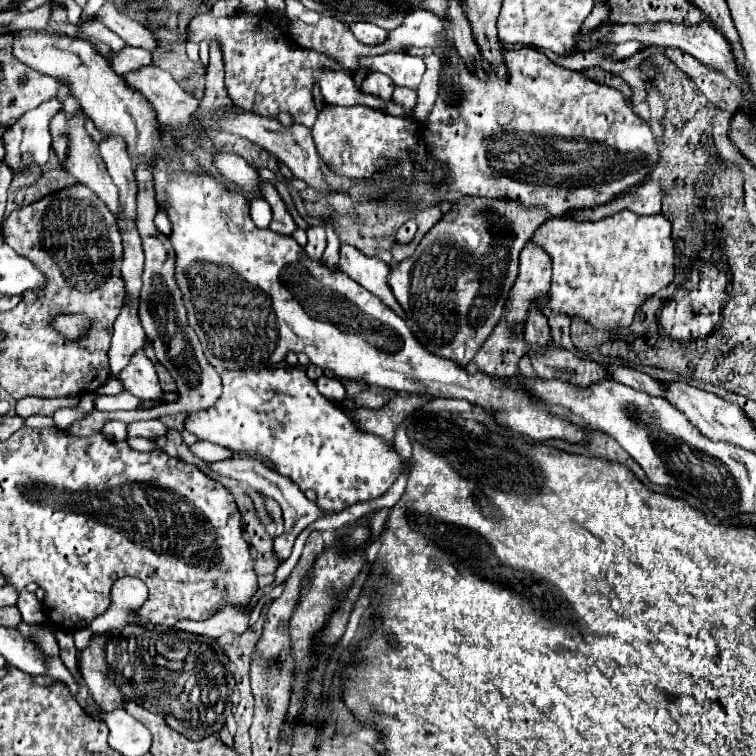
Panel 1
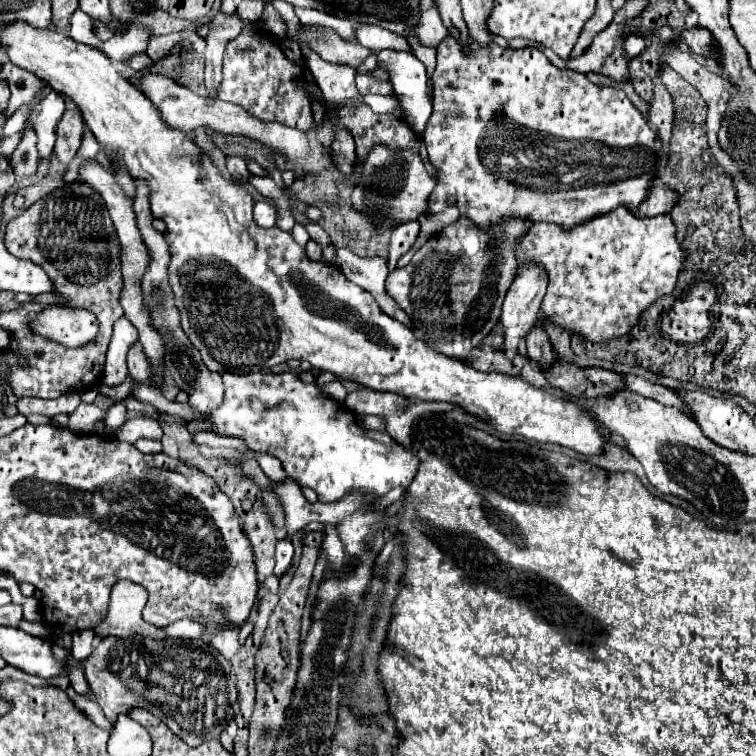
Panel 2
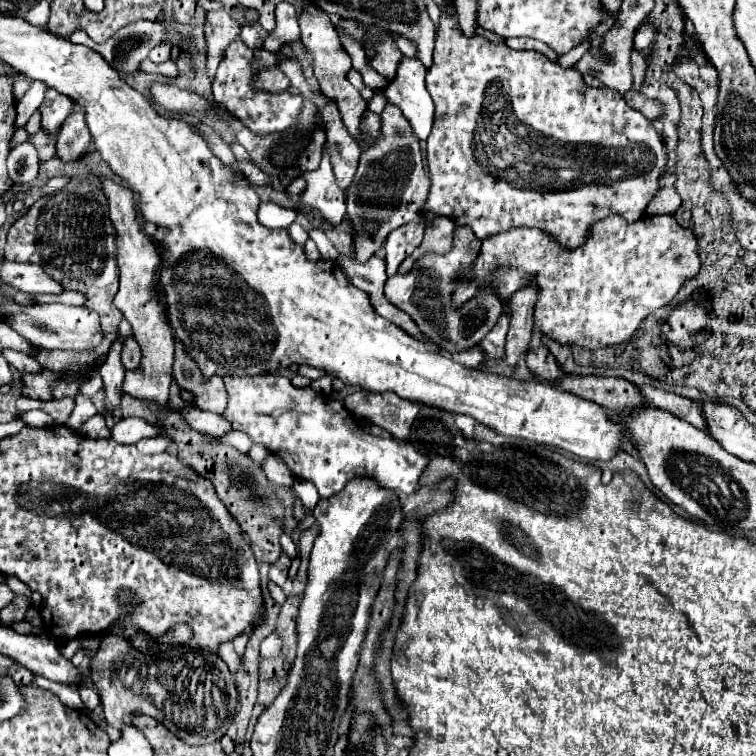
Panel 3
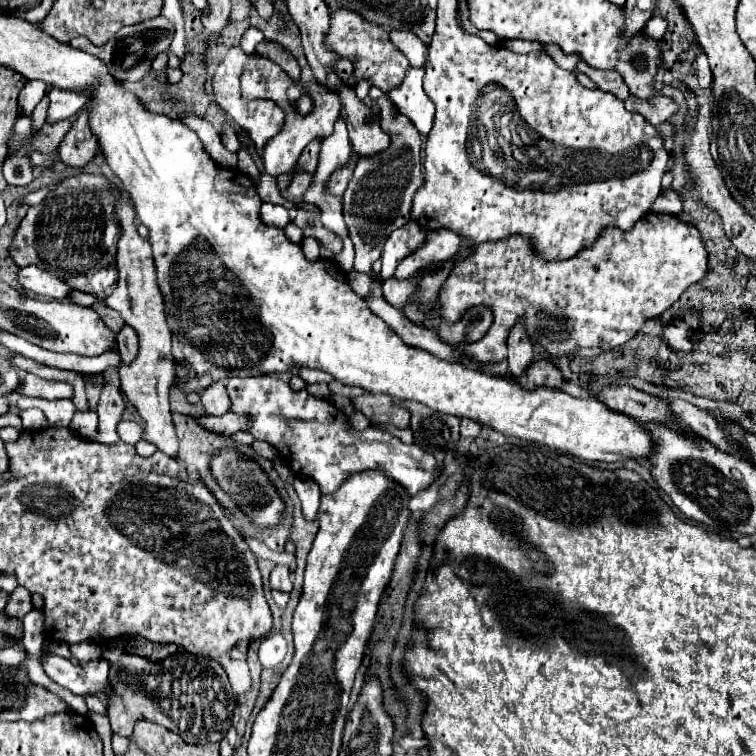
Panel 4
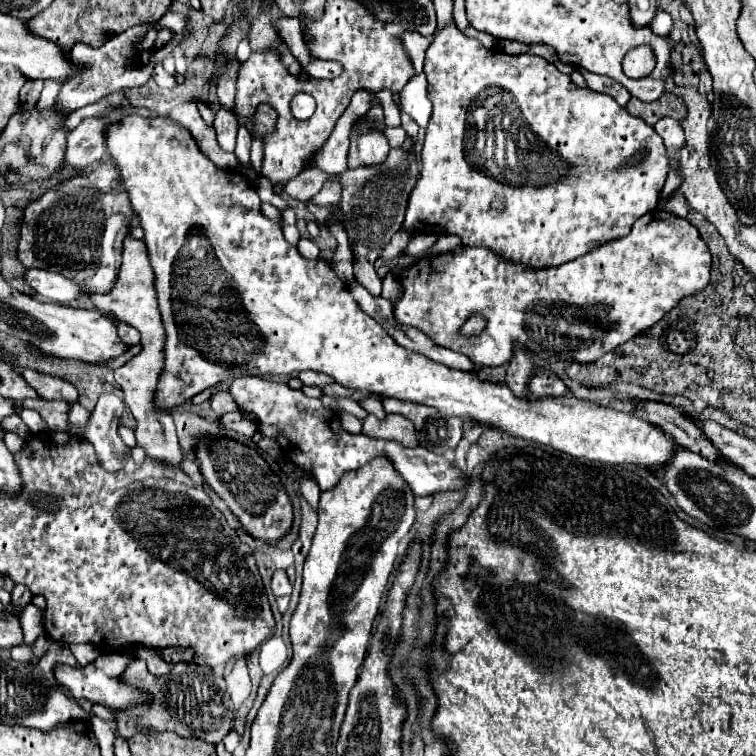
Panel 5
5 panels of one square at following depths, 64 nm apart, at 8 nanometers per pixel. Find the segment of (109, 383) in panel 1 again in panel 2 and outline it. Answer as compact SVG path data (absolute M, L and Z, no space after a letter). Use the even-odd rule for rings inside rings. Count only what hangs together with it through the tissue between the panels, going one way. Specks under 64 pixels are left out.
M126 378L126 382L122 382L122 384L112 388L101 384L99 386L99 393L114 401L121 401L132 393L134 386L136 386L136 382L132 382L132 378Z

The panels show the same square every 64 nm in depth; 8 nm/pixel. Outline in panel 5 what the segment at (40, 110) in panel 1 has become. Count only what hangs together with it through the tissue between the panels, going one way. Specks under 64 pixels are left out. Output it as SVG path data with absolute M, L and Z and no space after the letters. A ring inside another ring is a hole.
M168 10L168 14L164 14L164 18L160 18L160 22L156 24L140 24L140 26L132 26L122 34L116 34L114 38L110 38L108 42L104 42L100 48L90 48L84 44L76 44L72 48L72 60L76 62L76 66L82 66L84 70L78 70L78 74L74 74L60 90L56 106L60 108L60 112L68 114L74 112L82 106L94 104L100 98L112 94L112 92L120 92L120 90L128 90L128 88L136 88L136 86L144 86L150 78L152 72L156 68L158 62L162 62L168 54L172 54L172 50L176 46L180 46L188 36L190 36L190 18L186 14ZM150 30L170 30L172 32L172 40L158 52L136 52L136 40L144 38Z

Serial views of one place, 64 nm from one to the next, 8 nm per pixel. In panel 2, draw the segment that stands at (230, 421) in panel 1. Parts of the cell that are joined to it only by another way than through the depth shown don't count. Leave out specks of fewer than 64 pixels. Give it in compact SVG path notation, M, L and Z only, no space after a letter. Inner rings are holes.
M282 372L282 374L246 374L246 376L240 376L240 374L224 374L222 378L224 378L224 402L222 402L222 406L216 408L216 410L212 410L212 414L210 414L210 418L208 418L206 422L190 422L190 424L188 424L188 430L190 430L192 434L200 432L200 430L208 430L208 432L218 432L218 434L222 434L222 436L240 436L240 438L244 438L244 442L246 442L246 446L248 446L250 450L268 452L268 454L276 456L276 458L282 462L286 474L288 474L292 480L296 480L300 486L310 486L310 488L318 494L318 500L320 500L320 502L340 500L342 494L348 492L348 490L364 490L364 492L372 492L372 494L384 496L388 490L392 490L392 488L396 488L396 486L402 486L402 488L406 490L406 488L412 484L412 478L416 476L418 466L420 466L420 458L418 458L412 450L408 450L408 448L404 448L402 444L398 444L396 440L392 440L392 436L388 436L388 432L384 432L384 430L364 430L364 428L356 422L356 416L354 416L350 410L342 408L340 402L330 400L330 398L328 398L322 390L318 390L314 384L304 384L304 382L298 380L298 376L294 376L294 374L290 374L290 372Z

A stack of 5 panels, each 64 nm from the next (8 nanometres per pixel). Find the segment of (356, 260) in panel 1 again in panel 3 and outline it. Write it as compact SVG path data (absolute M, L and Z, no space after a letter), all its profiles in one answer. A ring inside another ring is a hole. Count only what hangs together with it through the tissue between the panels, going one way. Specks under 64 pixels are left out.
M380 254L372 256L366 264L358 264L356 260L352 260L350 256L338 256L338 266L344 270L344 274L348 276L348 280L362 292L368 294L372 308L384 316L386 320L390 320L392 324L400 326L406 334L410 334L412 338L420 340L420 342L430 342L426 334L420 332L420 328L416 326L416 322L402 310L398 310L396 306L392 306L386 296L384 296L384 282L386 282L386 266L384 266L384 258Z

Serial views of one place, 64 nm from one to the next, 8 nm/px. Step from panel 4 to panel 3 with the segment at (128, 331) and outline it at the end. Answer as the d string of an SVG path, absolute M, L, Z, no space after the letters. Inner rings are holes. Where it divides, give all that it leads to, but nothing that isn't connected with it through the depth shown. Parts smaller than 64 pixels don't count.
M130 334L122 342L122 366L128 370L134 370L136 364L140 364L140 346L134 340L134 336Z

